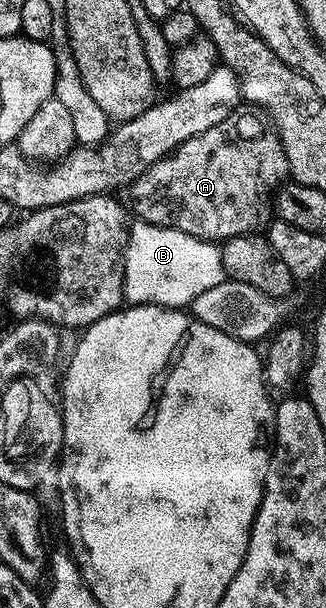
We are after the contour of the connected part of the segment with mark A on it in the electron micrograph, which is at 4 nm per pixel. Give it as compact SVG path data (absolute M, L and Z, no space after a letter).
M240 108L234 110L229 116L225 116L225 120L221 120L221 124L217 124L213 128L209 128L209 132L201 132L197 136L193 136L189 140L185 140L180 146L173 151L173 153L154 162L152 166L143 173L142 176L130 183L129 191L131 190L131 206L130 209L136 210L138 217L142 221L148 222L151 225L175 227L181 233L188 233L189 236L202 238L211 243L222 244L227 239L233 236L241 236L242 234L254 234L260 229L259 221L263 218L263 213L268 212L269 202L263 199L263 193L266 192L270 186L272 188L278 187L280 183L288 177L289 171L287 167L287 160L285 148L282 146L282 141L279 139L279 134L272 125L271 119L266 113L260 112L255 108Z

